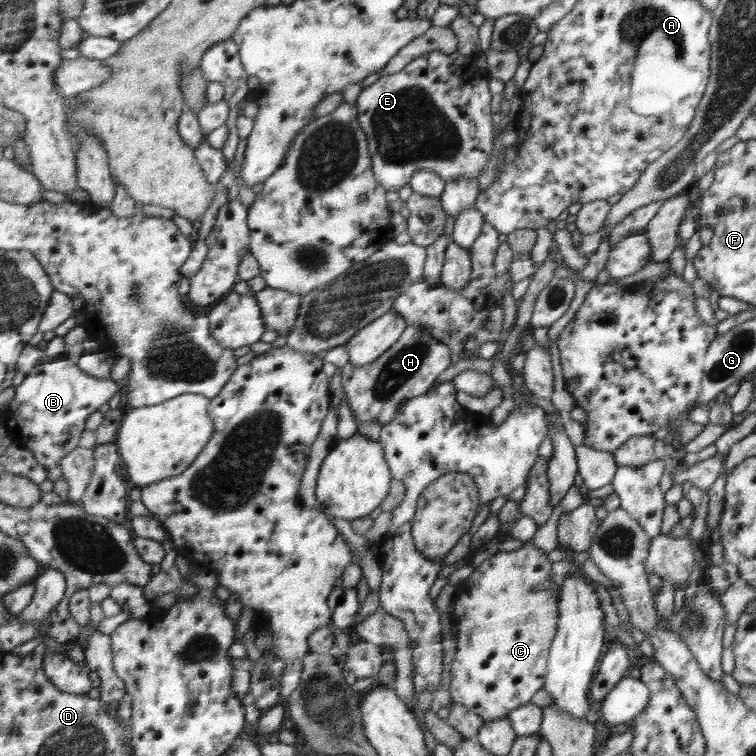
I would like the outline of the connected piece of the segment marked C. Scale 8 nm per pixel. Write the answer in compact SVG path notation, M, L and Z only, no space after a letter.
M532 541L524 542L521 548L509 552L498 552L495 555L484 560L478 568L474 569L471 577L459 583L456 588L454 601L454 619L456 619L456 652L450 668L450 698L451 702L460 704L468 708L471 712L478 714L484 720L494 720L506 718L516 708L523 707L524 704L530 703L530 699L538 690L543 688L547 676L547 660L550 658L552 638L555 638L556 620L559 620L558 610L556 610L556 594L552 590L552 564L548 562L548 556L544 551L536 547Z

